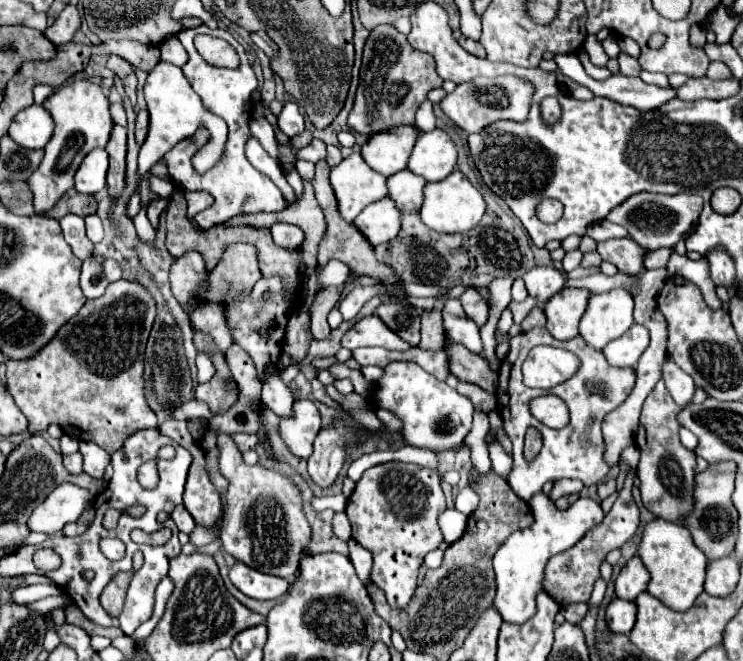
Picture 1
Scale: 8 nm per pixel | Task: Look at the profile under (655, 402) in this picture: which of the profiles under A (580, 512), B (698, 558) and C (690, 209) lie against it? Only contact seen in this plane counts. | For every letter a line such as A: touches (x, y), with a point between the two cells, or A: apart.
A: apart
B: touches (668, 520)
C: apart

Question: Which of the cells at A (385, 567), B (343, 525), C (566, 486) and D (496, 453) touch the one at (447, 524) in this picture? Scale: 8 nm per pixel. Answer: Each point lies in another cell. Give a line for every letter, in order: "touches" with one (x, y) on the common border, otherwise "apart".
A: touches (438, 524)
B: apart
C: apart
D: apart

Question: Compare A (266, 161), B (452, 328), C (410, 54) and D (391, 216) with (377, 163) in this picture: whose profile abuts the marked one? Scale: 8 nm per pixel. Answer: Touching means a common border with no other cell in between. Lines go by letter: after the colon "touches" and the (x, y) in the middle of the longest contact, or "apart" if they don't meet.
A: apart
B: apart
C: touches (391, 128)
D: apart

